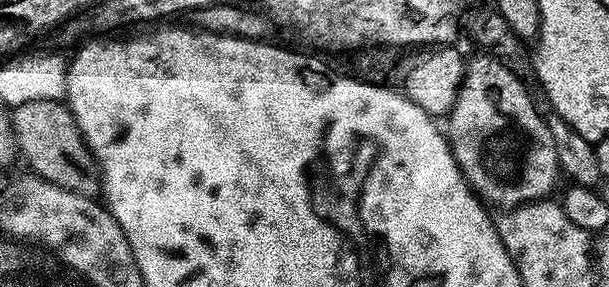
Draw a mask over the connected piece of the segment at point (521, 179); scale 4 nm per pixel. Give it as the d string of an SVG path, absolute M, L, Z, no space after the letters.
M492 54L475 56L472 60L470 57L466 66L455 105L451 107L449 119L446 121L448 124L445 124L445 135L453 158L467 179L467 185L484 205L495 210L520 208L522 204L534 204L536 200L548 199L555 183L561 180L556 143L544 114L539 113L534 98L519 81L520 73Z

